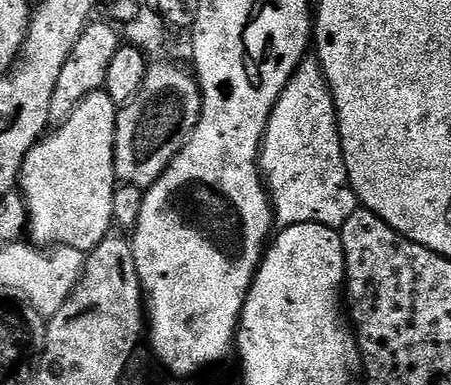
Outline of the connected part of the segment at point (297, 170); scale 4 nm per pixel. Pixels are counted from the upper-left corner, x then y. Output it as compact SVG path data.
M316 56L304 57L299 63L295 75L291 75L287 87L283 87L283 91L271 111L271 119L265 128L265 137L261 141L259 164L265 187L269 191L269 199L273 203L273 216L278 226L311 223L326 225L328 229L340 230L341 225L347 223L347 219L351 219L353 212L358 209L359 202L349 182L341 150L335 103Z

